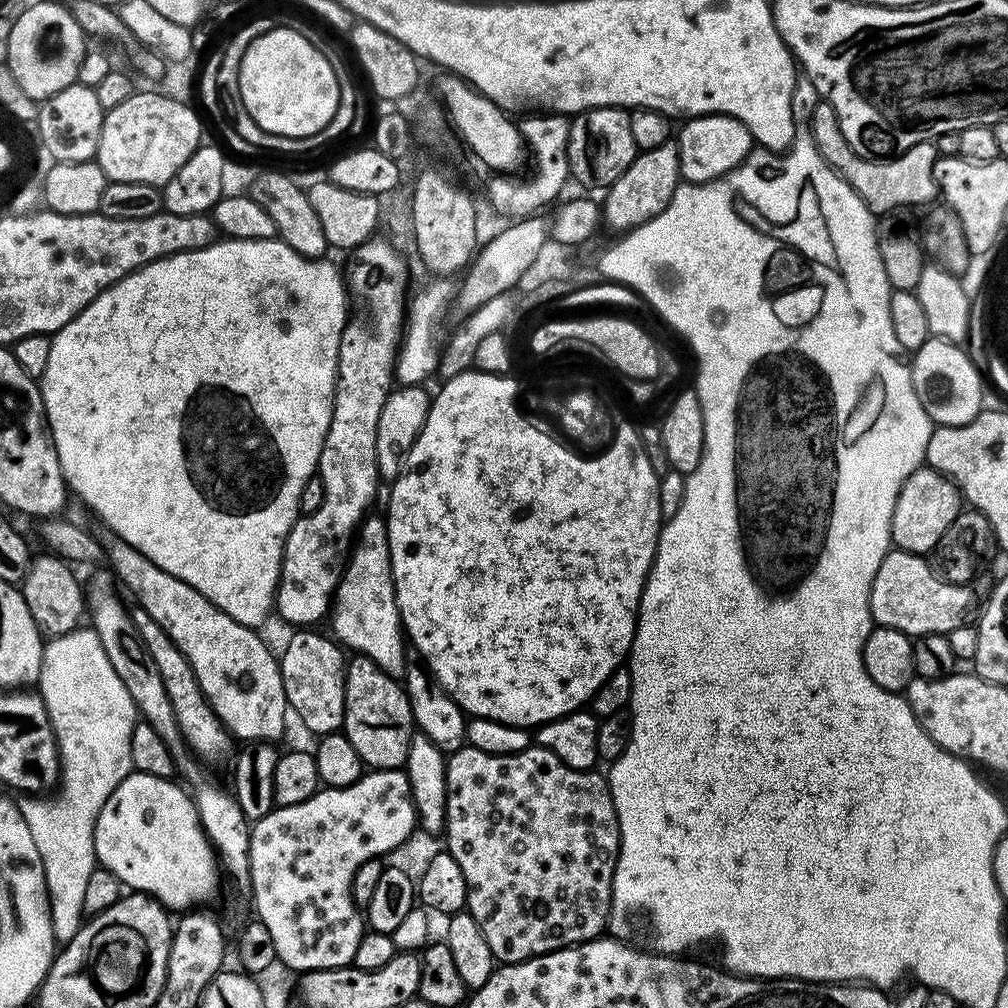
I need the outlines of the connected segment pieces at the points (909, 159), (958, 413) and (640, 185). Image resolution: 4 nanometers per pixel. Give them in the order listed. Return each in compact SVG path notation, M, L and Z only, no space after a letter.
M817 103L812 112L810 131L818 150L824 159L839 172L840 176L856 193L863 198L874 216L890 210L909 208L912 204L922 204L937 195L936 182L933 179L933 166L938 159L936 145L933 141L918 143L895 158L883 162L862 159L854 154L852 147L844 140L842 130L838 126L836 111L829 104Z
M929 338L914 352L910 363L912 385L933 425L958 428L962 424L968 424L982 410L983 404L980 403L984 400L984 384L976 369L979 367L963 347L950 344L947 340Z
M669 142L662 146L654 146L654 150L640 152L630 162L630 170L618 178L603 193L602 220L605 225L616 231L616 234L631 232L639 224L655 218L659 212L664 212L670 198L676 193L681 183L680 150L675 143Z

